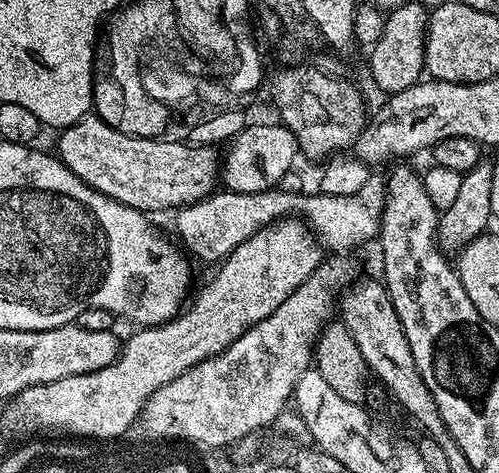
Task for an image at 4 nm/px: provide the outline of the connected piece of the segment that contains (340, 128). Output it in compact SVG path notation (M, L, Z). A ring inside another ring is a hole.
M305 65L305 67L290 67L287 71L282 71L278 76L275 77L274 80L270 83L270 95L274 98L274 107L278 110L277 118L280 120L282 126L287 127L290 132L296 137L296 141L298 142L299 152L303 156L307 155L310 159L322 159L325 160L327 157L325 155L330 155L333 151L338 151L341 147L346 147L346 149L353 148L354 142L358 140L358 134L362 132L363 127L366 126L368 122L368 111L366 115L366 103L362 100L362 95L357 91L356 88L353 87L350 83L341 83L341 78L335 77L333 79L329 79L321 73L318 73L316 69L311 65Z

